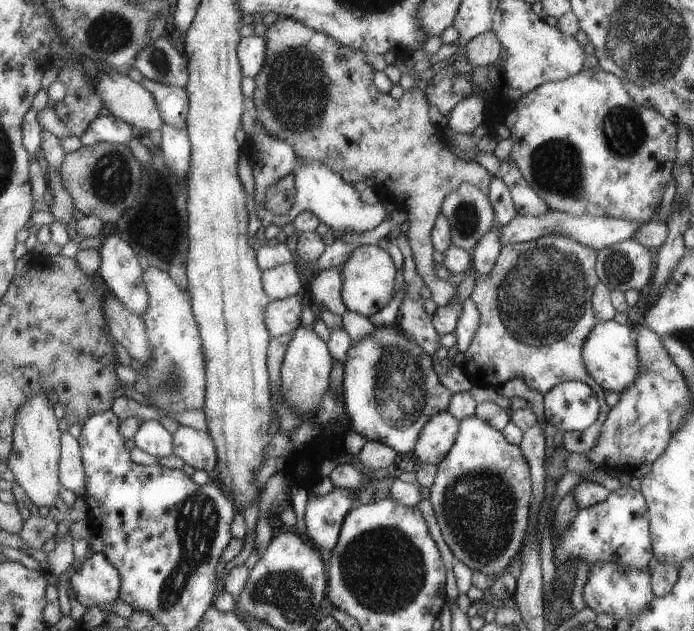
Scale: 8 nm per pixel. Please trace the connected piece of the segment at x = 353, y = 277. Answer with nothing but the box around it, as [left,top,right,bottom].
[341,245,395,317]

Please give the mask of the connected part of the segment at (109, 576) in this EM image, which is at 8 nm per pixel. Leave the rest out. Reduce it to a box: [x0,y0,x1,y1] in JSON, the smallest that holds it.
[69,553,120,609]

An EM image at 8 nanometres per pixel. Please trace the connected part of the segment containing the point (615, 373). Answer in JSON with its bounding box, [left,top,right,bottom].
[582,319,639,393]

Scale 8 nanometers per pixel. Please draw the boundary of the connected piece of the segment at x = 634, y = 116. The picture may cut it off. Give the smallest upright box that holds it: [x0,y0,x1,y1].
[509,66,678,221]

